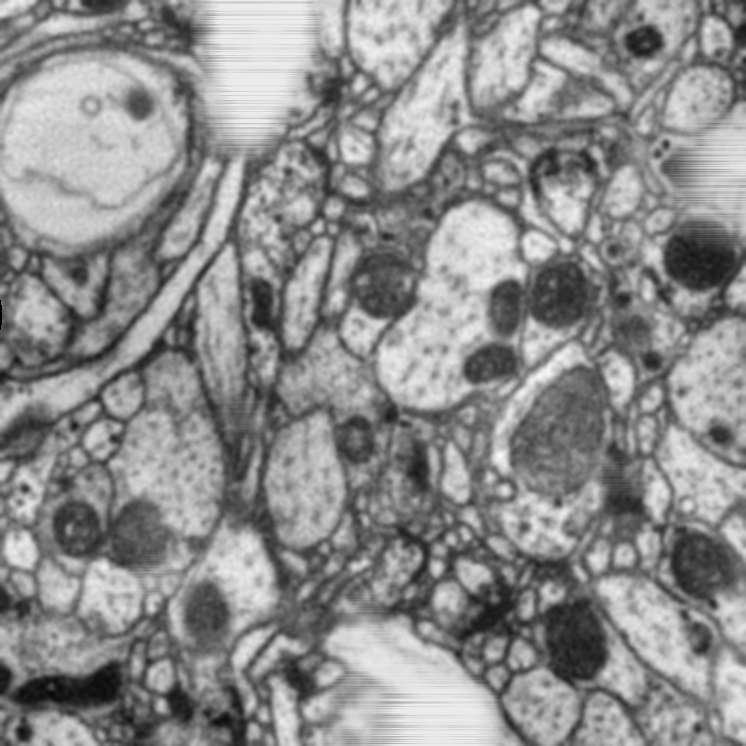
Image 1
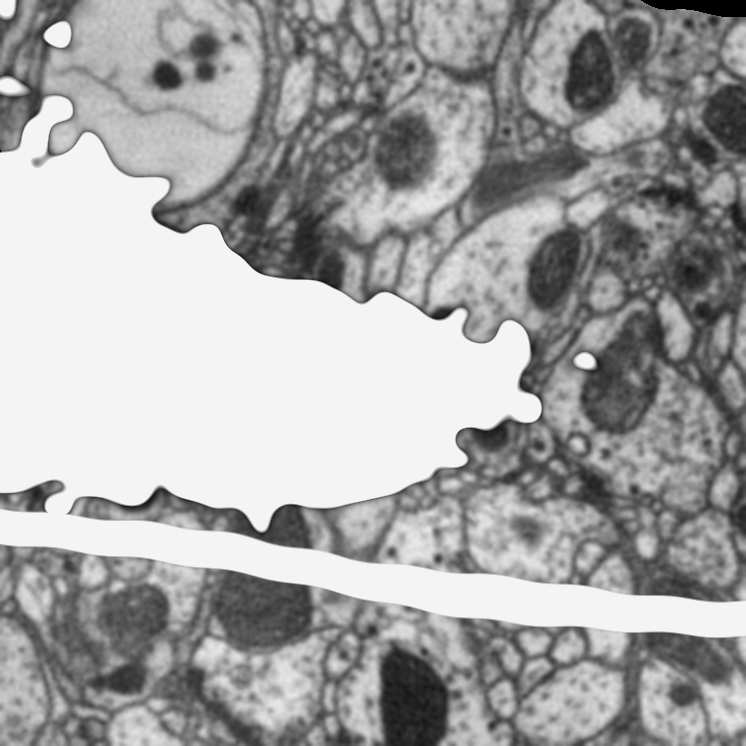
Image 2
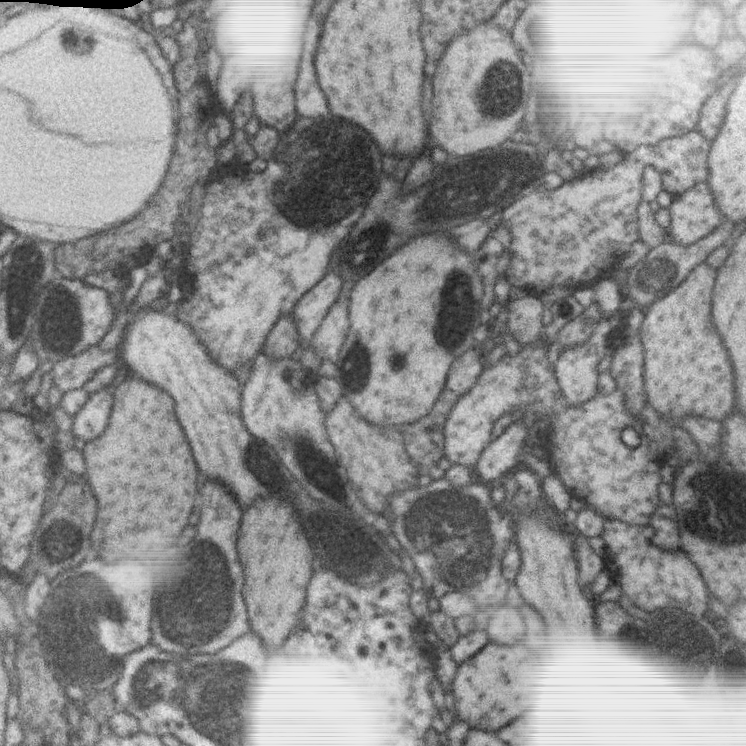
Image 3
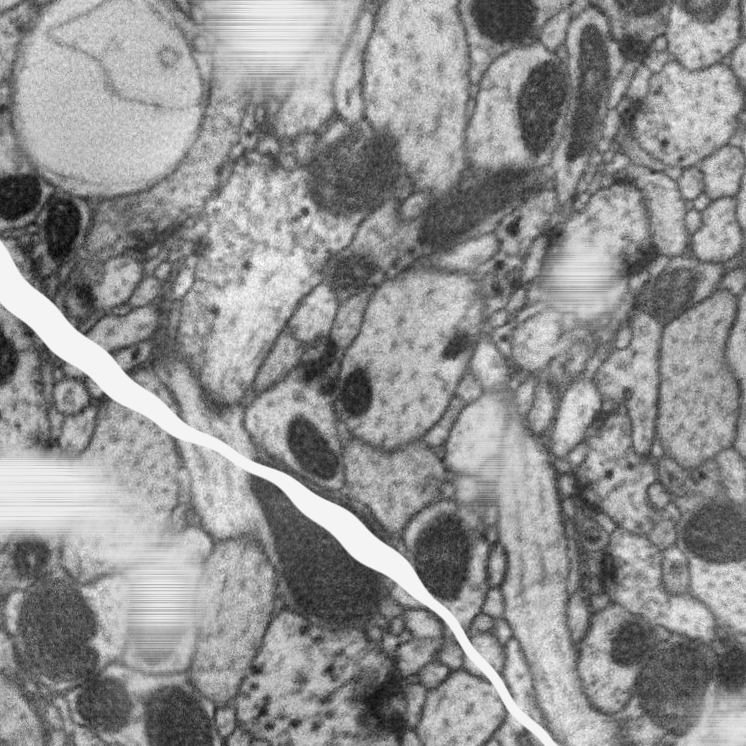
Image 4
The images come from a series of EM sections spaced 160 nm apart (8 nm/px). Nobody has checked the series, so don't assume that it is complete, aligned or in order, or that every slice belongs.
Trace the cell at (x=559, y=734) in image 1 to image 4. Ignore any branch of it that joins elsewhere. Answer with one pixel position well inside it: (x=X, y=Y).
(x=458, y=717)

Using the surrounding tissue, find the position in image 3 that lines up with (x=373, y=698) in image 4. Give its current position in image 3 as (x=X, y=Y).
(x=406, y=676)

